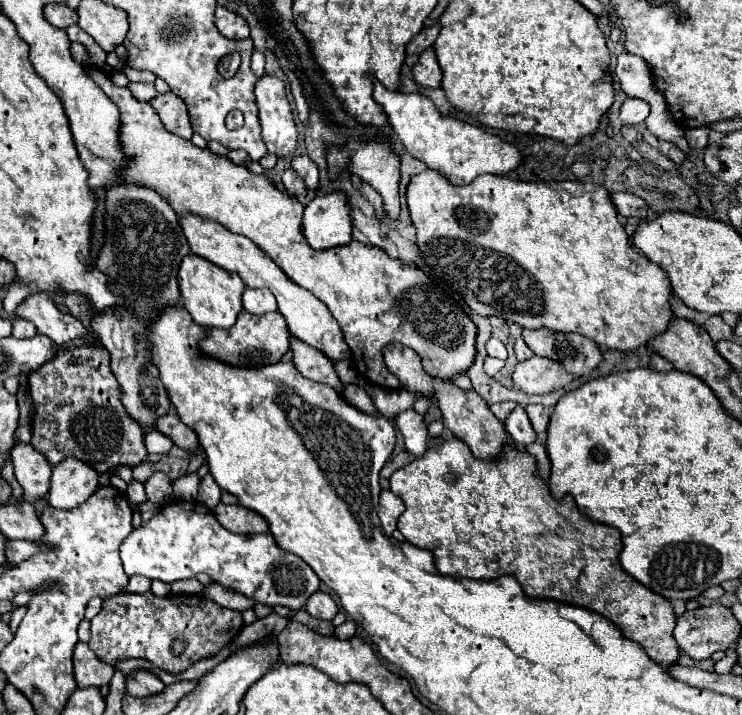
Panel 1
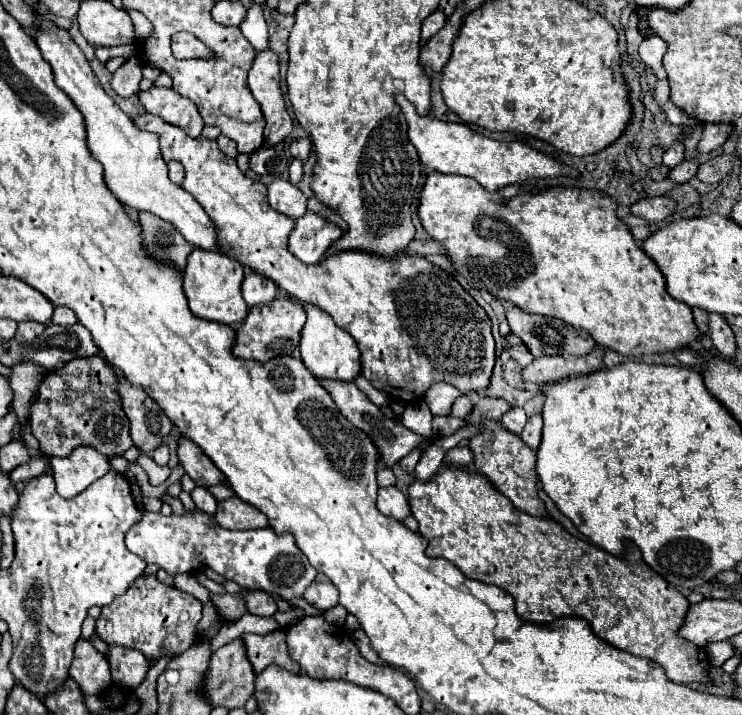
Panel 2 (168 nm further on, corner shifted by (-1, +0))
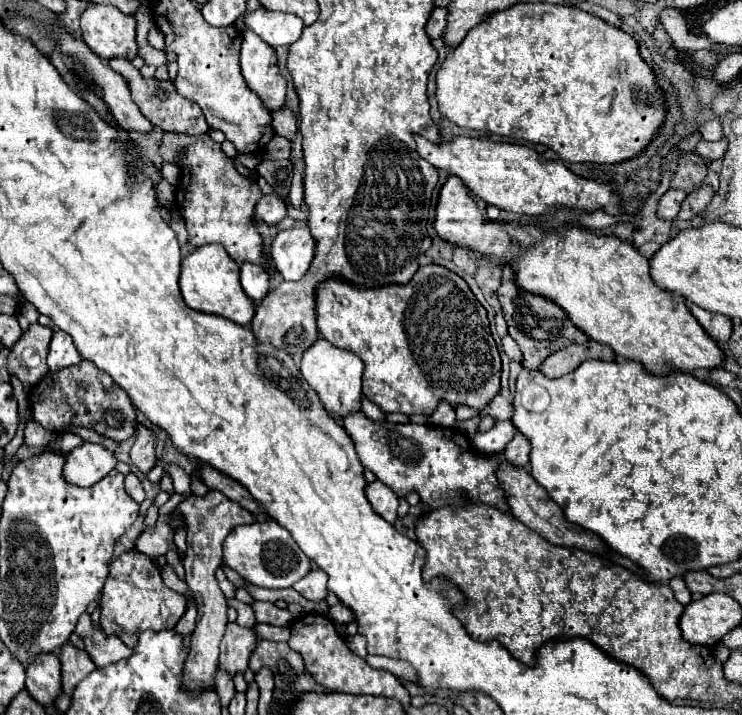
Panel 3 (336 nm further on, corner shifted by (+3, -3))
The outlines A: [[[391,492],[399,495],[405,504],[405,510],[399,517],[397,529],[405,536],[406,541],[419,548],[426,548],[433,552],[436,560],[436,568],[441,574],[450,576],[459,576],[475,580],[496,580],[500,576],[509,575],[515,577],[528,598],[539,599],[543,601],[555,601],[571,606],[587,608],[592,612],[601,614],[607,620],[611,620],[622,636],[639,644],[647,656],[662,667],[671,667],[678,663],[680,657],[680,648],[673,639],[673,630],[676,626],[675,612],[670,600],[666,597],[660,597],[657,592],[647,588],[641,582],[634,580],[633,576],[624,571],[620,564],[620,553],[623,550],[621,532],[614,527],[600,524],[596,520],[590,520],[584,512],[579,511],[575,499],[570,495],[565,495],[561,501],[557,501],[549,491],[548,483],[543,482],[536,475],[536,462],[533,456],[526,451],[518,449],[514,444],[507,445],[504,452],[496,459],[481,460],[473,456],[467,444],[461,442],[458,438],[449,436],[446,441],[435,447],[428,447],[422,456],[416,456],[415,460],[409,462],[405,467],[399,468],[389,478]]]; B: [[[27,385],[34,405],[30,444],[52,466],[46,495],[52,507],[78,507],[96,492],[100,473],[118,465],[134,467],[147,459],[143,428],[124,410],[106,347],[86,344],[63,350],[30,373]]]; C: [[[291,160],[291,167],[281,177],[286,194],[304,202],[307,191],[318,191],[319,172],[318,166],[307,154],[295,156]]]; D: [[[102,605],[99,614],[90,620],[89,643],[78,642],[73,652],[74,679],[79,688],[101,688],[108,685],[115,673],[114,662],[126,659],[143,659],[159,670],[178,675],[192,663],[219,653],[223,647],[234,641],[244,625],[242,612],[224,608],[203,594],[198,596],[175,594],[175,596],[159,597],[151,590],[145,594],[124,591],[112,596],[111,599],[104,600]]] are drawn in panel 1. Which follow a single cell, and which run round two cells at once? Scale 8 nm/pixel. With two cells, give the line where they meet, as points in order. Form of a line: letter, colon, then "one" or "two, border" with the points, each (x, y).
A: one
B: two, border (52, 467), (66, 457), (72, 456), (88, 463), (99, 473)
C: two, border (290, 168), (300, 176), (307, 190)
D: two, border (88, 644), (88, 647), (99, 658), (113, 665)

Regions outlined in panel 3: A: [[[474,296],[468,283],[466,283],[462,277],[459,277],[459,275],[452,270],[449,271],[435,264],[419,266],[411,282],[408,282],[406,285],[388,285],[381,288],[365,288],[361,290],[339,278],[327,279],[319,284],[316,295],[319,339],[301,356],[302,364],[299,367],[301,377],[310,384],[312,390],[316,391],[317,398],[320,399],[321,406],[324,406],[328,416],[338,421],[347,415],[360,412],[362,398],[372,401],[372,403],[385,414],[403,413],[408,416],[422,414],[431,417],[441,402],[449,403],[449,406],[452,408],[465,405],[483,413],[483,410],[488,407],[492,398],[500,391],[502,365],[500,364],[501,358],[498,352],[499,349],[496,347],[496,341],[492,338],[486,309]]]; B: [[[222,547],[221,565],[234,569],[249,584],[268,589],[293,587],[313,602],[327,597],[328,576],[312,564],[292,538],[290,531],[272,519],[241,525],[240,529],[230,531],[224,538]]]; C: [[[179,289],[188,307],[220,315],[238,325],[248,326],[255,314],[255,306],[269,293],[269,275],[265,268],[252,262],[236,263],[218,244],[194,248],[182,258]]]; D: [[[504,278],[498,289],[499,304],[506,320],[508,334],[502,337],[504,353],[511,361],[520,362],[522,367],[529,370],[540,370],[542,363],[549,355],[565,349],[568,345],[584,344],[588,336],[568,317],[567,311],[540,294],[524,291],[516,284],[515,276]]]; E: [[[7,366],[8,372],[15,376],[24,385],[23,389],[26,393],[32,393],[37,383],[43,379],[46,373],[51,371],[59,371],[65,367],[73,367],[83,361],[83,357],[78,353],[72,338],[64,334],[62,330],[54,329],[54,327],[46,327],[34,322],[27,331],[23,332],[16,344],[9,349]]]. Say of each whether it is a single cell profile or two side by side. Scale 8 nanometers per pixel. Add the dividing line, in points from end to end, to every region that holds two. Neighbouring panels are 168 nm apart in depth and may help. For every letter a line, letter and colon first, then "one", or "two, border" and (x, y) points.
A: two, border (319, 336), (334, 346), (350, 350), (361, 360), (363, 371), (360, 388), (363, 397)
B: two, border (314, 565), (303, 577), (293, 586)
C: two, border (239, 264), (238, 279), (241, 288), (256, 304)
D: two, border (509, 334), (521, 352), (521, 362)
E: two, border (54, 329), (49, 340), (46, 355), (46, 366), (49, 371)

